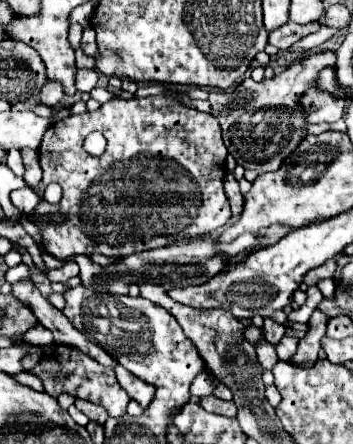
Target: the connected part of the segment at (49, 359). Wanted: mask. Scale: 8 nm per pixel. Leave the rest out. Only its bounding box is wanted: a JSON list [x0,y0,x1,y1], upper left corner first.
[22,344,130,416]

